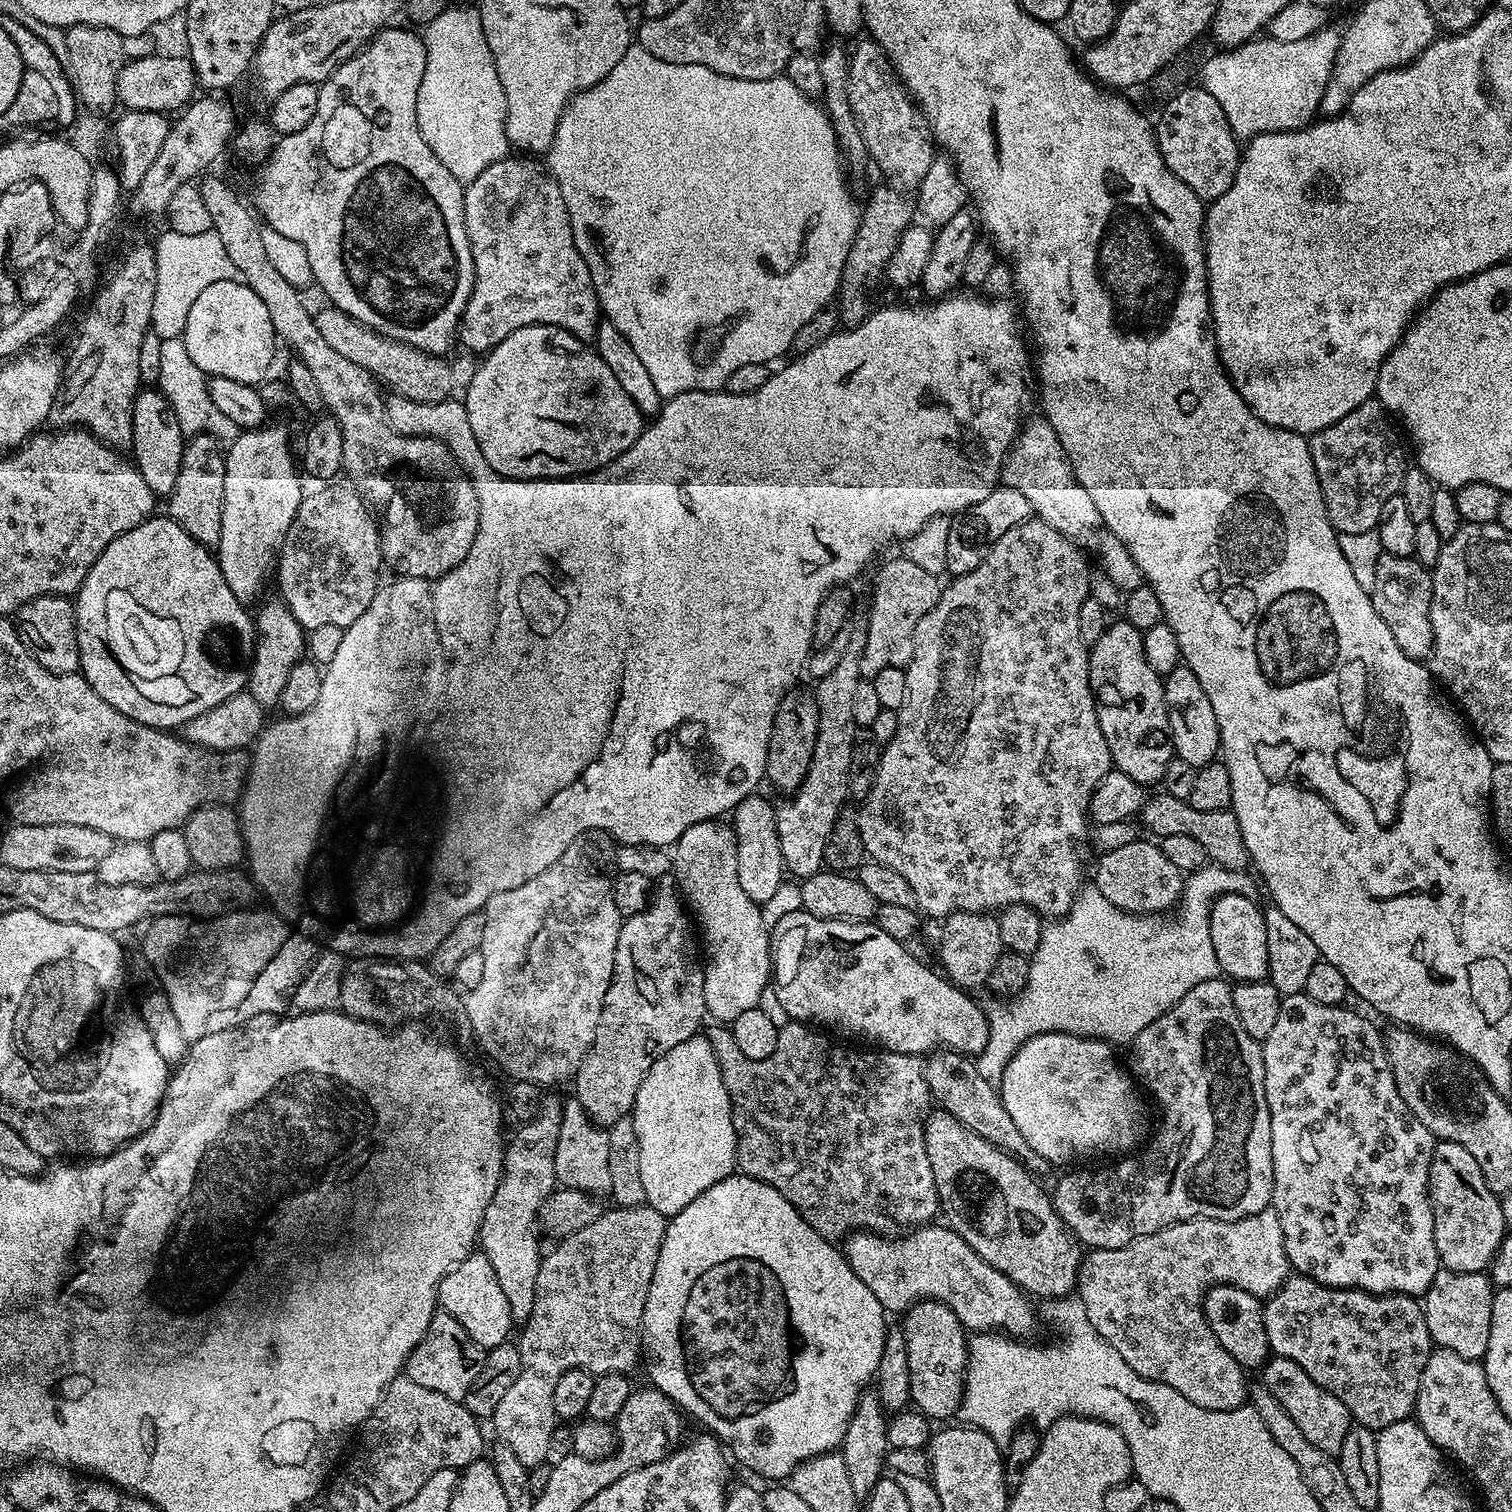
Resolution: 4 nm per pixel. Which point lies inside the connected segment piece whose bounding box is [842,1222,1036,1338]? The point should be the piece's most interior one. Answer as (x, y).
(935, 1263)

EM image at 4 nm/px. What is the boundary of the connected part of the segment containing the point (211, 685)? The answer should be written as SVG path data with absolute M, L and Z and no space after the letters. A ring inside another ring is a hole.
M153 514L138 526L134 526L134 530L126 530L126 534L114 538L114 542L110 542L110 546L102 550L98 562L94 562L90 574L86 574L80 591L74 597L74 607L80 675L86 678L86 682L90 682L90 686L94 686L94 691L101 698L106 698L106 702L114 706L114 710L126 714L126 718L134 722L161 730L176 730L190 723L194 718L198 718L198 714L206 714L206 710L214 710L214 706L226 702L226 698L243 692L248 687L252 651L256 649L256 622L253 613L251 611L248 613L249 609L246 605L230 591L222 576L217 557L209 549L203 548L194 538L190 538L190 534L186 534L186 530L182 530L182 526L178 526L178 522L174 522L167 514Z

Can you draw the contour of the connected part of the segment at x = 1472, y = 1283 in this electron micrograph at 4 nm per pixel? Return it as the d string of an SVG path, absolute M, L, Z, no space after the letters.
M1441 1270L1441 1272L1434 1278L1434 1282L1430 1282L1428 1291L1422 1297L1422 1307L1424 1310L1424 1317L1426 1318L1426 1330L1430 1330L1430 1338L1436 1348L1445 1348L1454 1354L1458 1354L1467 1360L1483 1361L1486 1350L1490 1346L1490 1322L1492 1321L1492 1298L1494 1295L1494 1285L1484 1272L1450 1272Z

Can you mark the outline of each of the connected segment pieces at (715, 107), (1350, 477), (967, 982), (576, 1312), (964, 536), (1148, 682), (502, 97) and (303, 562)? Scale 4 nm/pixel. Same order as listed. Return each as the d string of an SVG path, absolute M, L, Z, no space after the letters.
M633 46L626 50L626 54L622 54L618 66L614 66L614 70L610 70L610 74L606 74L606 78L602 82L573 96L570 110L565 111L561 116L556 131L556 140L548 147L546 153L546 167L558 182L558 186L562 190L562 198L566 198L566 210L570 214L574 242L578 246L578 254L582 254L582 258L590 270L590 278L594 282L600 311L606 317L607 323L618 326L618 330L622 330L622 334L626 334L626 339L630 341L630 346L634 346L639 360L646 365L646 371L650 373L650 378L653 379L654 387L657 388L660 397L677 396L683 392L721 391L727 385L730 374L734 374L734 370L739 370L741 366L747 366L750 362L768 364L773 362L772 360L778 359L784 351L787 353L792 347L798 330L802 330L802 326L806 326L806 322L810 322L810 318L814 318L814 314L818 314L818 310L829 307L835 301L840 291L842 266L846 266L850 246L854 242L856 231L860 225L861 209L858 204L856 208L851 194L848 193L848 184L844 181L846 165L842 159L840 142L836 140L829 115L819 103L817 105L816 103L817 101L813 97L798 90L798 86L794 86L794 82L790 82L787 75L784 74L776 76L772 80L743 80L726 74L718 74L706 66L666 62L662 58L654 58L654 54L650 54L644 48Z
M1373 398L1350 410L1346 418L1338 418L1334 426L1318 430L1308 440L1328 517L1339 534L1373 531L1379 525L1382 506L1400 491L1406 463L1404 448L1391 423L1388 409Z
M955 912L943 917L940 928L940 964L943 975L958 988L973 990L986 985L1004 943L998 934L998 919L987 912Z
M647 1204L637 1208L613 1207L611 1211L605 1211L596 1221L583 1227L582 1230L578 1230L577 1233L561 1239L556 1244L557 1248L549 1256L547 1253L540 1261L538 1290L534 1298L534 1310L530 1314L530 1318L523 1321L522 1328L524 1328L524 1333L521 1334L520 1340L518 1339L520 1357L522 1358L522 1370L518 1370L518 1378L514 1378L510 1390L506 1390L506 1394L502 1394L502 1402L498 1402L498 1410L494 1410L494 1414L490 1417L490 1424L496 1427L496 1432L500 1435L497 1436L499 1443L510 1446L514 1458L518 1458L518 1462L525 1464L528 1469L537 1468L539 1464L543 1464L549 1459L548 1451L552 1448L552 1431L555 1430L556 1424L558 1425L558 1417L554 1410L554 1386L558 1386L558 1378L562 1378L562 1374L566 1374L575 1368L584 1368L592 1373L593 1377L602 1376L606 1372L628 1374L631 1373L631 1368L635 1366L636 1359L639 1361L642 1356L642 1333L640 1327L642 1326L644 1311L646 1310L646 1294L650 1290L650 1282L654 1278L654 1266L658 1266L658 1254L662 1250L666 1218L662 1214L658 1214L658 1210L649 1208Z
M997 486L983 502L956 513L951 517L952 525L946 545L947 575L955 578L970 574L970 570L978 570L978 566L982 566L982 558L990 554L994 542L998 542L998 538L1002 538L1006 530L1014 530L1014 526L1033 519L1033 516L1030 502L1026 502L1026 498L1018 490L1003 486Z
M1123 618L1117 620L1117 624L1116 621L1109 623L1102 638L1098 638L1098 642L1091 645L1088 653L1088 681L1092 687L1092 697L1096 700L1098 726L1102 726L1102 734L1112 755L1115 771L1126 774L1134 778L1134 782L1145 786L1159 785L1166 774L1166 766L1170 766L1174 758L1170 722L1164 701L1164 682L1146 663L1144 634L1134 626L1130 626L1127 620Z
M448 7L445 12L438 14L438 18L434 18L434 22L426 25L422 39L426 46L426 74L422 74L422 86L418 86L418 131L422 138L426 138L426 146L434 150L438 162L442 162L442 166L446 166L456 180L473 180L482 174L482 170L486 170L486 166L503 160L510 152L506 134L506 94L502 90L494 57L482 30L479 7Z
M320 486L317 492L310 491L303 497L301 504L298 506L297 513L294 514L294 520L290 523L289 532L285 536L284 545L279 551L278 563L274 568L274 580L280 583L279 599L284 601L284 605L290 610L290 614L294 614L294 618L298 618L298 622L305 630L311 630L318 626L338 626L339 628L349 628L354 622L358 622L358 618L362 618L366 606L370 606L370 602L374 598L377 588L381 587L380 568L382 569L382 561L380 559L380 530L377 521L372 521L372 516L368 513L366 505L360 501L360 496L356 492L351 492L348 488L328 488L332 486Z

